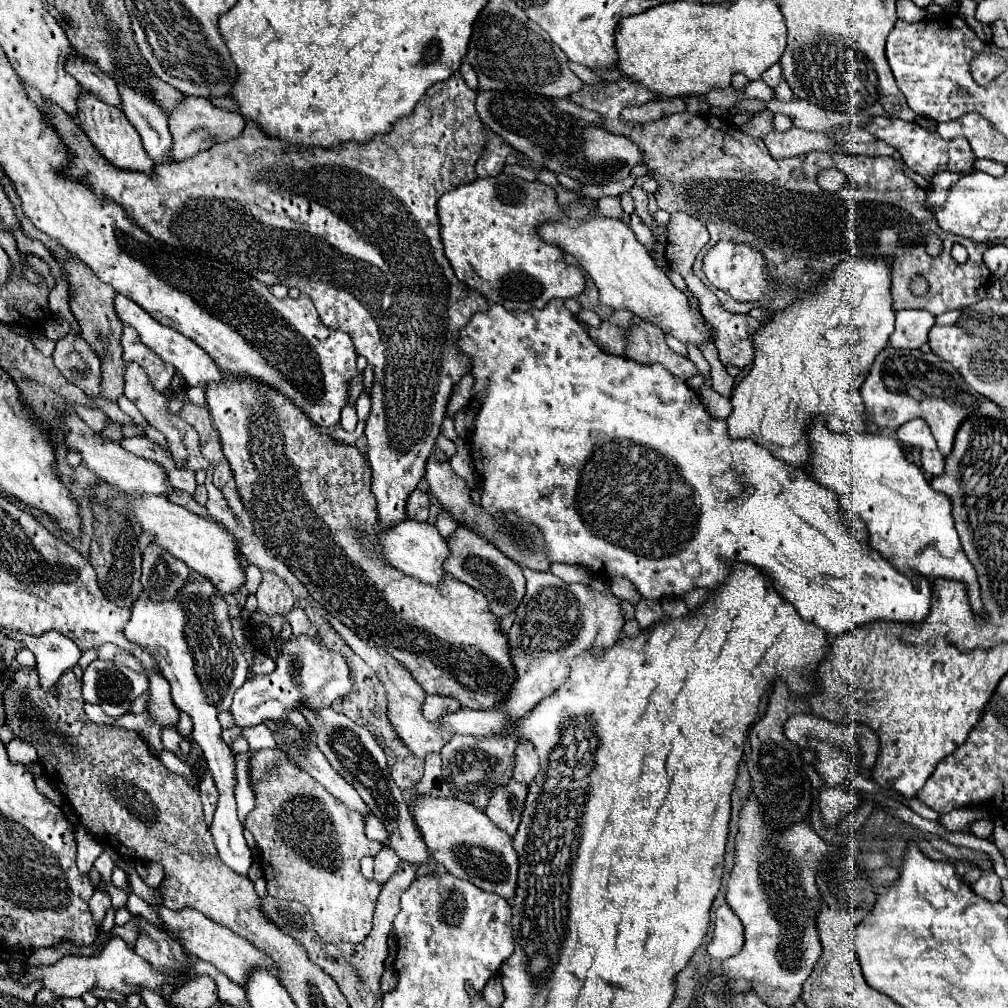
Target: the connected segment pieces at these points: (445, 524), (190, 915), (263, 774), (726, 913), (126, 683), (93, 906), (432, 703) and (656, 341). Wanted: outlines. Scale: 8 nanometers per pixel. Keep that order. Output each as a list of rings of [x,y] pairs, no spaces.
[[[442,509],[442,511],[438,513],[438,517],[436,517],[434,527],[440,531],[440,535],[442,535],[442,537],[450,537],[450,535],[454,533],[454,529],[458,527],[458,521],[456,521],[450,513],[446,513],[446,511]]]
[[[160,903],[152,905],[152,907],[154,907],[158,919],[162,921],[162,927],[166,931],[172,931],[172,933],[178,935],[178,943],[182,945],[184,953],[196,955],[198,959],[212,963],[218,971],[222,971],[224,975],[228,975],[238,985],[244,985],[244,975],[248,975],[248,969],[252,969],[252,967],[264,967],[264,969],[268,969],[268,971],[272,971],[276,975],[276,967],[268,961],[266,955],[262,955],[260,951],[256,951],[254,945],[250,945],[242,937],[236,937],[236,933],[232,933],[230,929],[224,929],[222,925],[210,921],[208,917],[204,917],[196,909],[172,911],[172,909],[168,909],[168,907],[160,905]]]
[[[260,749],[248,757],[248,775],[256,793],[256,807],[244,819],[260,849],[262,875],[266,879],[268,895],[276,899],[294,899],[306,905],[312,915],[318,937],[326,943],[360,943],[372,929],[372,913],[380,885],[368,881],[360,873],[360,859],[376,855],[382,843],[370,841],[364,833],[364,817],[348,809],[340,799],[332,797],[328,789],[316,783],[308,773],[296,769],[280,749]]]
[[[720,905],[714,911],[714,915],[716,915],[716,919],[714,919],[712,941],[708,943],[708,953],[712,959],[722,961],[730,955],[736,955],[742,949],[744,927],[728,905]]]
[[[96,659],[82,675],[82,697],[86,703],[100,705],[106,715],[120,717],[130,711],[132,701],[148,689],[148,679],[128,667]]]
[[[94,891],[94,899],[90,899],[90,911],[92,911],[92,917],[94,917],[98,929],[102,925],[102,919],[104,919],[108,907],[110,907],[110,895],[102,893],[102,891]]]
[[[428,695],[422,703],[422,713],[428,721],[436,723],[442,715],[446,713],[454,713],[456,709],[460,709],[460,705],[456,705],[456,701],[452,701],[452,697],[438,697],[438,695]]]
[[[654,325],[652,327],[634,327],[632,329],[632,333],[628,337],[626,357],[632,359],[632,361],[636,361],[636,363],[640,363],[640,365],[660,363],[674,377],[680,377],[684,381],[688,377],[700,373],[696,369],[696,365],[688,357],[682,357],[682,355],[674,353],[666,345],[662,327],[654,327]]]

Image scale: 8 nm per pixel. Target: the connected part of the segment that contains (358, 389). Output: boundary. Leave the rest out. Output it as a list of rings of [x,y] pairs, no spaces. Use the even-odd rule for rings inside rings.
[[[356,375],[350,381],[350,399],[348,399],[348,405],[354,405],[360,395],[362,395],[362,375]]]

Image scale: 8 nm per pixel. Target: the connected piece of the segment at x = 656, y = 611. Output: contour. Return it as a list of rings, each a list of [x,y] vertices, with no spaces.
[[[642,597],[640,599],[640,602],[638,602],[638,605],[636,605],[636,610],[634,613],[634,617],[638,621],[638,624],[642,629],[650,627],[653,624],[659,623],[664,619],[664,613],[660,602],[645,602],[645,601],[654,601],[654,600],[648,600]]]

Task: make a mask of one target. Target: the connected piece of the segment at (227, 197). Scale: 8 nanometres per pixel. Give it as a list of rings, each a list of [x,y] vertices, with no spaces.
[[[456,71],[446,81],[440,81],[428,89],[428,93],[420,101],[420,105],[416,105],[416,113],[412,113],[412,117],[408,117],[408,121],[400,121],[400,125],[396,125],[396,129],[392,129],[392,133],[384,133],[384,137],[376,137],[376,141],[372,141],[372,145],[364,145],[364,149],[356,149],[356,145],[344,145],[344,149],[330,149],[330,151],[328,149],[290,149],[288,145],[284,145],[280,141],[272,141],[270,137],[264,137],[264,133],[260,133],[258,125],[248,123],[240,137],[226,141],[226,143],[218,143],[218,145],[210,147],[204,153],[198,153],[196,157],[192,157],[188,161],[170,161],[168,165],[156,165],[152,175],[118,169],[112,163],[104,161],[104,157],[100,157],[98,149],[94,149],[92,141],[86,137],[82,127],[78,125],[76,117],[72,117],[70,113],[64,113],[64,109],[60,109],[56,103],[44,101],[44,105],[42,105],[44,119],[48,121],[48,125],[52,129],[56,129],[64,147],[72,155],[68,165],[62,169],[62,173],[66,177],[86,183],[96,197],[110,199],[110,201],[118,203],[126,211],[126,217],[134,225],[138,225],[148,235],[152,235],[152,239],[156,239],[164,245],[170,245],[176,249],[186,249],[192,253],[202,253],[202,255],[212,257],[216,261],[228,263],[228,265],[236,267],[238,271],[248,273],[250,277],[254,277],[256,281],[260,281],[268,287],[272,287],[272,285],[286,285],[288,289],[298,287],[300,293],[310,297],[312,303],[316,305],[316,311],[320,315],[322,325],[326,325],[330,329],[340,329],[340,331],[350,335],[350,339],[356,347],[356,353],[366,357],[368,365],[374,369],[376,389],[380,387],[380,393],[370,395],[372,411],[370,411],[370,417],[366,421],[368,463],[372,467],[372,491],[374,491],[376,501],[378,501],[380,525],[392,525],[392,521],[406,519],[406,499],[416,489],[420,479],[424,477],[426,459],[434,449],[434,441],[436,441],[436,437],[440,433],[440,425],[446,417],[446,405],[448,405],[448,397],[452,395],[452,385],[456,385],[456,381],[460,381],[470,369],[468,357],[458,355],[458,349],[456,349],[460,329],[472,319],[474,313],[486,311],[486,299],[478,291],[460,283],[456,279],[452,267],[448,265],[448,259],[444,257],[444,247],[440,241],[438,217],[436,217],[436,203],[444,193],[448,193],[460,185],[472,183],[476,179],[474,165],[482,157],[482,153],[490,141],[488,131],[484,129],[484,125],[482,125],[482,121],[474,109],[474,101],[476,101],[476,91],[468,89],[460,71]]]

